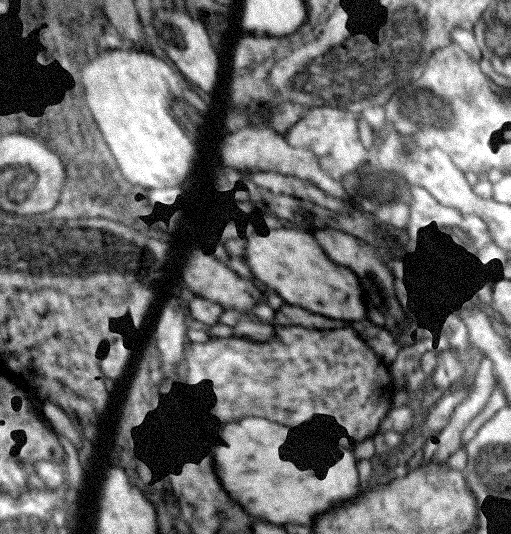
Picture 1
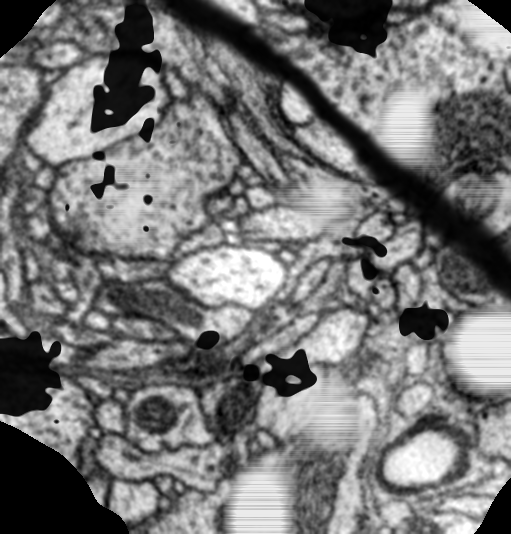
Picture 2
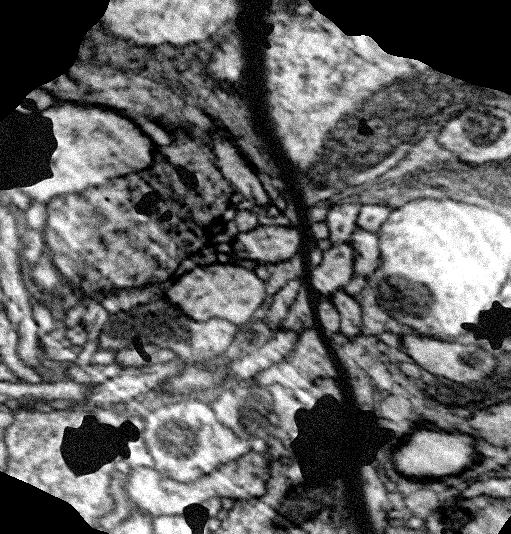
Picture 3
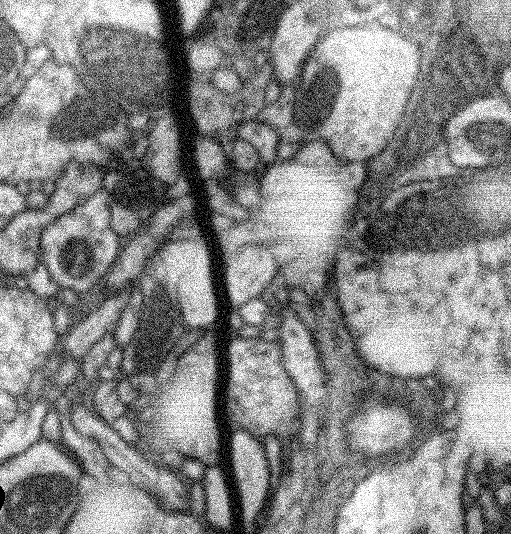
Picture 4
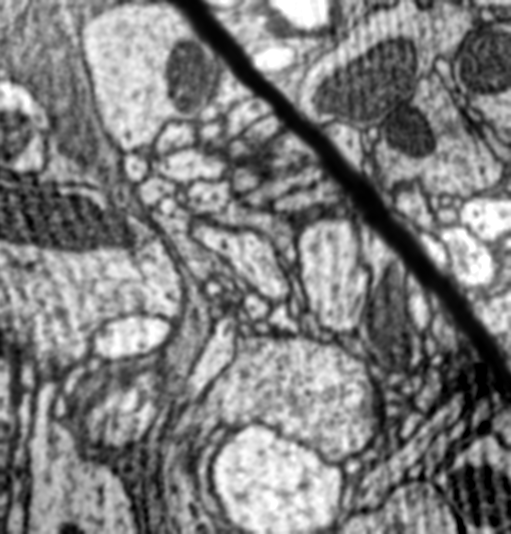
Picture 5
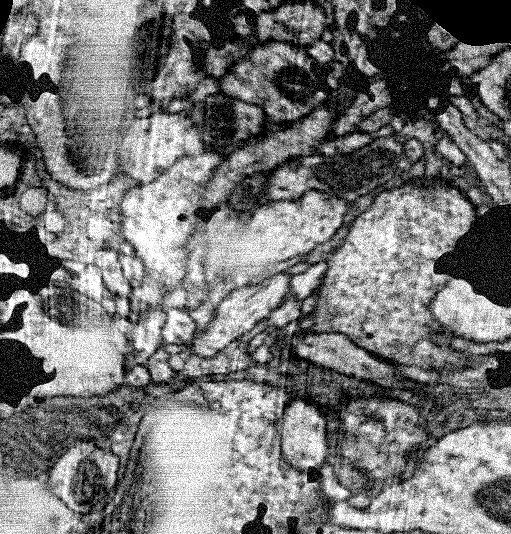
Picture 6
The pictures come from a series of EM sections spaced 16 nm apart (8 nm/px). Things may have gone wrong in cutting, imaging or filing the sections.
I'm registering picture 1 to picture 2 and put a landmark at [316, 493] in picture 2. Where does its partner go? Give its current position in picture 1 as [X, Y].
[359, 52]

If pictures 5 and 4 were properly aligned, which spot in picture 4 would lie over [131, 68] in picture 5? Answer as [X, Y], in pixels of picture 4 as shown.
[372, 89]

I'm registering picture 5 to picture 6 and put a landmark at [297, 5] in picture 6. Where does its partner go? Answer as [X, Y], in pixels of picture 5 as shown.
[490, 257]

